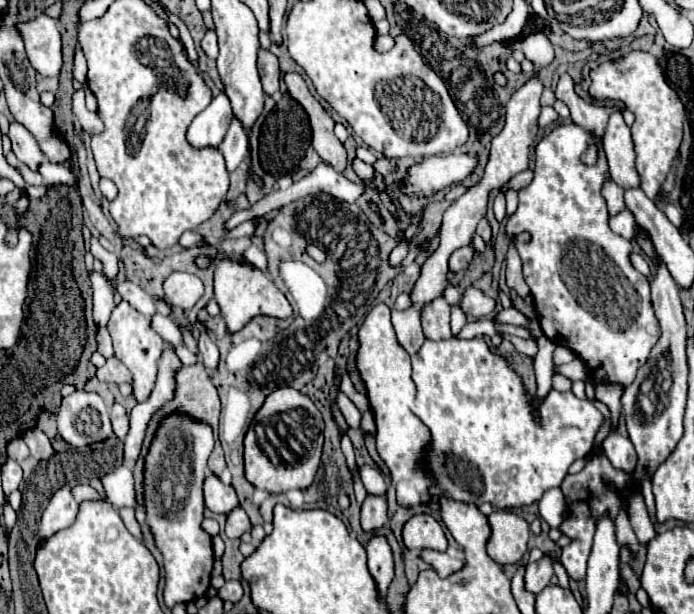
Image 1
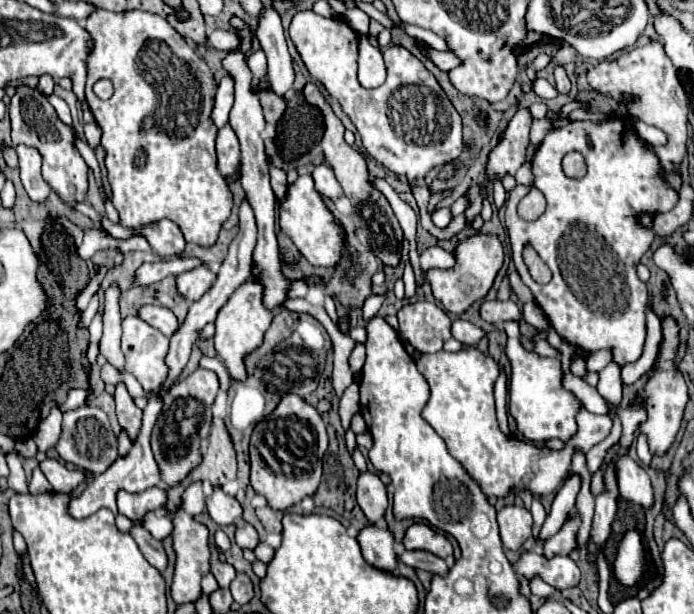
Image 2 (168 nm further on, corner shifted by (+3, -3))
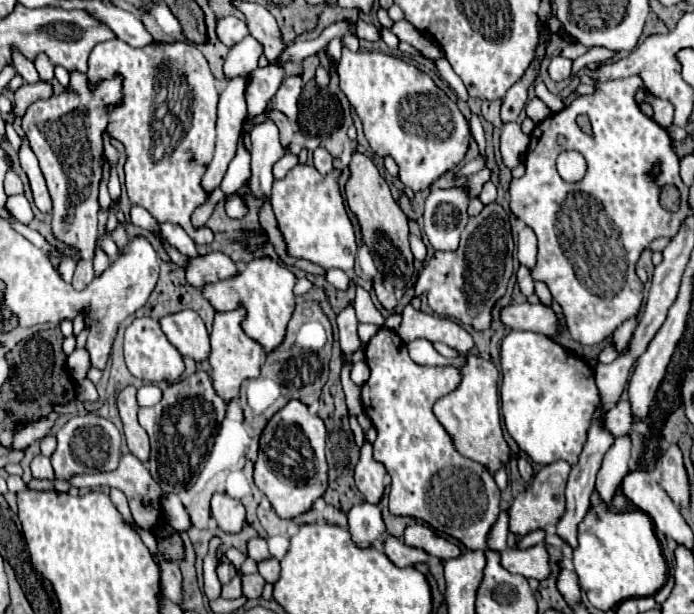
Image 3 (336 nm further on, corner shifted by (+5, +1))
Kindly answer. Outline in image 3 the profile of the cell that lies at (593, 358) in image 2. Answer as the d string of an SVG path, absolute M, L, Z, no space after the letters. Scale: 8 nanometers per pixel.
M631 318L631 320L623 322L623 324L613 332L613 336L611 336L611 344L615 346L617 352L623 352L623 348L629 344L629 338L631 338L635 326L637 326L637 320Z

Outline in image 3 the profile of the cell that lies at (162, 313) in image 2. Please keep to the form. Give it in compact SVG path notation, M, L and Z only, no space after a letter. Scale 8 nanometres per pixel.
M193 310L167 314L159 320L159 324L169 342L183 356L191 356L195 362L201 362L209 356L209 332L199 314Z

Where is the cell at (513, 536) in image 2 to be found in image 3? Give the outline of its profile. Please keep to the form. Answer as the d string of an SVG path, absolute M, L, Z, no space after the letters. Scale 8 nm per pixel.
M565 460L553 462L547 468L543 468L539 474L535 474L533 484L529 486L529 490L525 490L517 498L513 498L513 502L511 502L509 510L507 510L507 514L509 514L509 530L513 534L525 536L531 530L555 524L561 518L561 514L565 512L565 494L563 494L563 490L565 490L565 484L567 484L569 470L571 470L569 462L565 462Z

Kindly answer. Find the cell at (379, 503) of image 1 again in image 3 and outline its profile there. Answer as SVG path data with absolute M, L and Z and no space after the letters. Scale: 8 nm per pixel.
M365 442L361 448L361 458L355 466L355 486L365 496L367 502L379 504L385 492L385 484L383 484L385 468L377 460L373 460L371 452L373 452L371 444Z

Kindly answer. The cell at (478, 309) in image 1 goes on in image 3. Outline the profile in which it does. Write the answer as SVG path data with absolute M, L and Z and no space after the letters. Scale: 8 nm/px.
M509 304L501 308L501 322L513 330L531 330L545 336L559 332L555 312L543 304Z

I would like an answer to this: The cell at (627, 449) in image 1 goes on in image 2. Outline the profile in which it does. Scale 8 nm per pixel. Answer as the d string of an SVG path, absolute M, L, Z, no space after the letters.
M623 456L617 460L619 466L619 494L621 498L639 504L643 508L651 508L655 502L653 486L649 480L649 474L633 462L629 456Z

